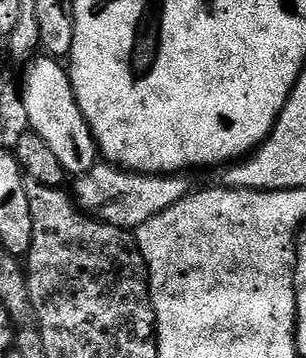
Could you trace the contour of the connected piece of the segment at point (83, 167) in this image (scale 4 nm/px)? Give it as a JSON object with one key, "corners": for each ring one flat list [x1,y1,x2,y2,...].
{"corners":[[45,55,25,62,22,73,22,109,30,120,29,128,48,143,48,148,60,159,64,171,74,179,84,176,93,165,99,164,98,145,90,133,88,123,76,103,69,72,57,60]]}

